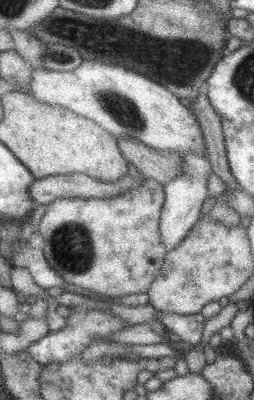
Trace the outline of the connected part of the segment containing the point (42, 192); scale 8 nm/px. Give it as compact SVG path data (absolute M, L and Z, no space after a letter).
M84 174L50 175L35 178L28 187L28 198L35 204L48 205L54 199L62 197L96 197L104 199L122 195L128 189L136 189L138 185L144 183L145 178L138 174L136 177L124 175L116 182L104 183L94 180Z

